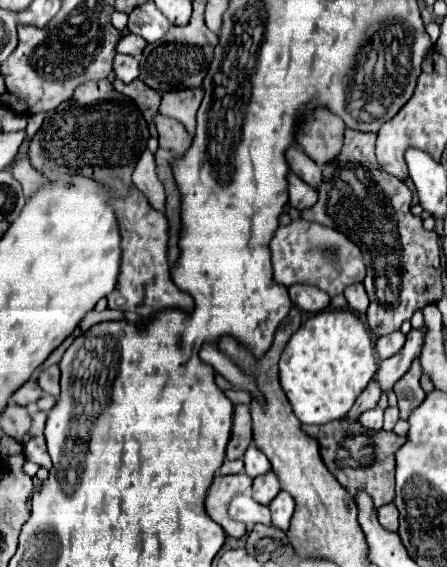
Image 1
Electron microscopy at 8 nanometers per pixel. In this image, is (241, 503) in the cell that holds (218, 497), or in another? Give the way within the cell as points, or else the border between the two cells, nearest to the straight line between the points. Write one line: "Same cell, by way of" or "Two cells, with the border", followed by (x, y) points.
Two cells, with the border (249, 527), (241, 522), (233, 521), (228, 514), (228, 508), (229, 501), (232, 501), (232, 498), (237, 493), (250, 492)

